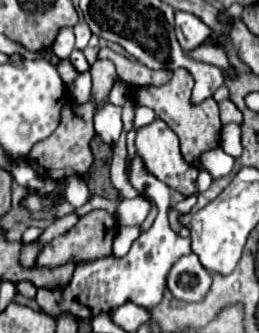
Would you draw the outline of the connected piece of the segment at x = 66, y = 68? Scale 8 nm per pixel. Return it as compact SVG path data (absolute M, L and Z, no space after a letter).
M62 59L62 61L56 65L56 69L58 69L60 77L62 77L62 79L66 79L66 83L74 83L74 81L76 81L76 77L80 75L80 73L72 67L72 63L70 63L68 59Z

